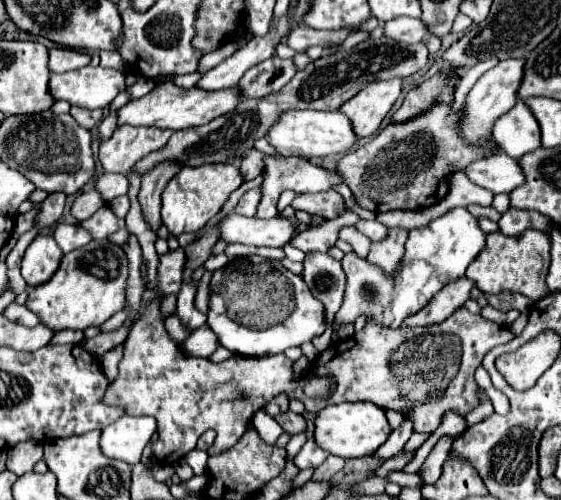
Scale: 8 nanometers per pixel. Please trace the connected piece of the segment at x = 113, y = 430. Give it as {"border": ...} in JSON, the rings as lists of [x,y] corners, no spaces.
{"border":[[[123,416],[115,424],[103,428],[101,450],[107,458],[137,464],[155,430],[157,420],[151,416]]]}

